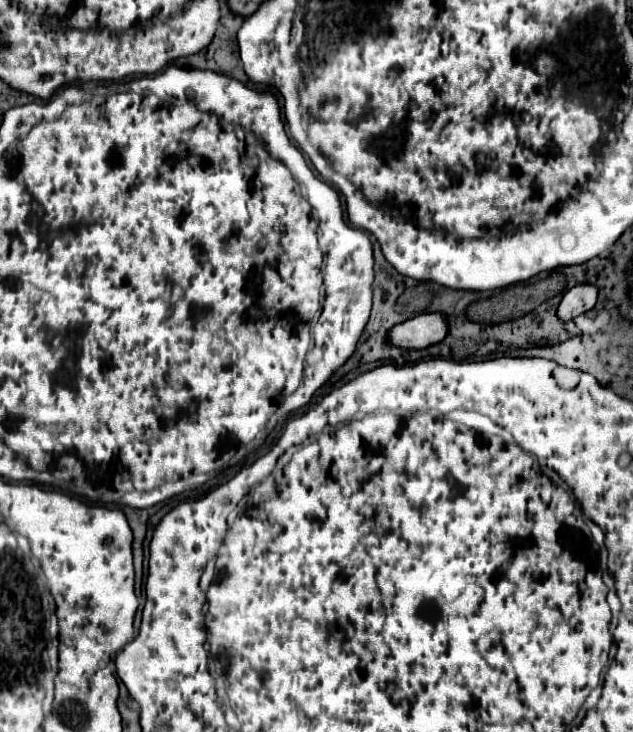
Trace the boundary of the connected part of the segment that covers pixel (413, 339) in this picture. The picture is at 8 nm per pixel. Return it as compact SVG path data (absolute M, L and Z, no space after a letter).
M423 313L389 329L387 339L401 349L425 349L447 335L447 321L439 313Z

